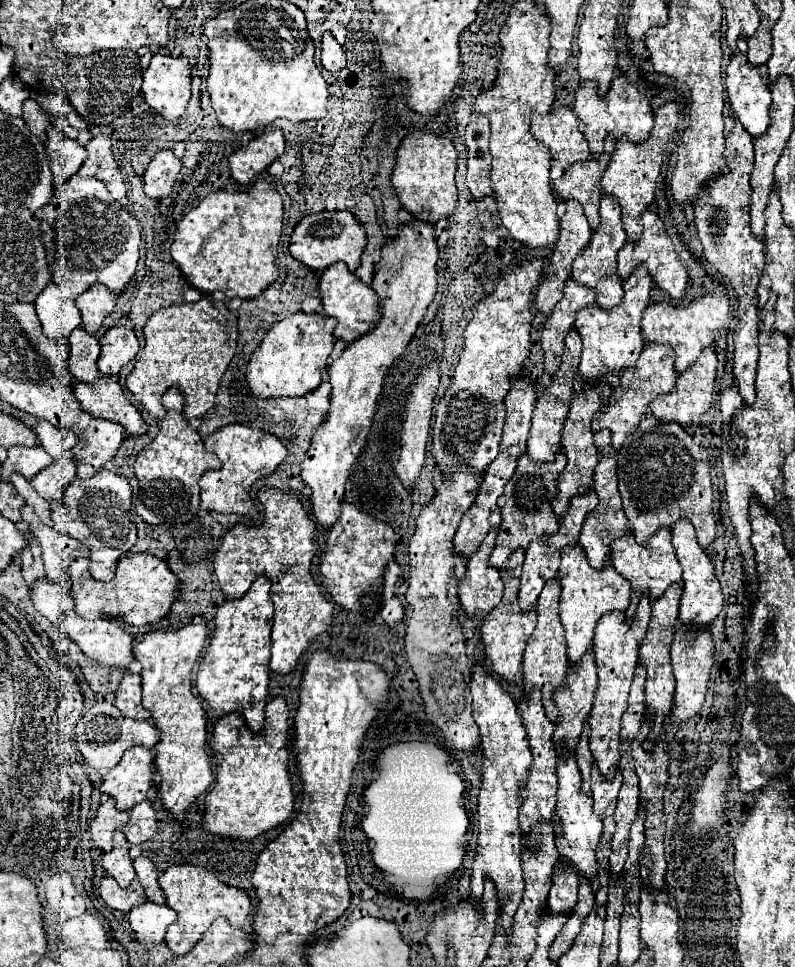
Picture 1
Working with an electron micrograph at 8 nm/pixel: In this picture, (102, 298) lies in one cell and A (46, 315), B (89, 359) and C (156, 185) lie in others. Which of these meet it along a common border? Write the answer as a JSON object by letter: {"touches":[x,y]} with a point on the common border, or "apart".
{"A":{"touches":[80,315]},"B":{"touches":[87,330]},"C":"apart"}

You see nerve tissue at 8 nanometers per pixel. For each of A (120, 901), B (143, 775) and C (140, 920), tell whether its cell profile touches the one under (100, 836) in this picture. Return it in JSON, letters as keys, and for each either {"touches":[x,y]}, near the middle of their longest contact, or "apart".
{"A":"apart","B":{"touches":[115,802]},"C":"apart"}

